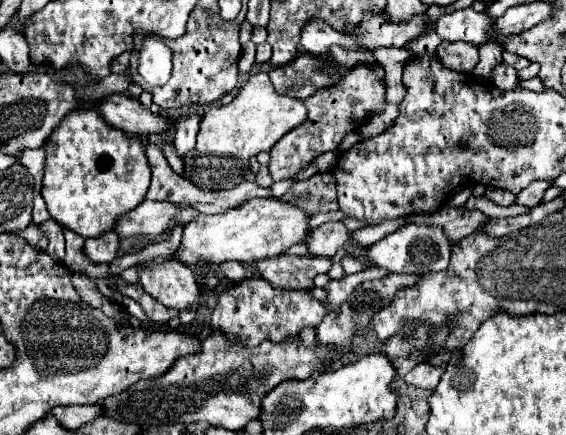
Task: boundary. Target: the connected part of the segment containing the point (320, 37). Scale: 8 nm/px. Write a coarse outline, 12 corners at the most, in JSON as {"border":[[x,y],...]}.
{"border":[[320,18],[304,24],[300,44],[310,54],[322,54],[330,44],[356,46]]}

